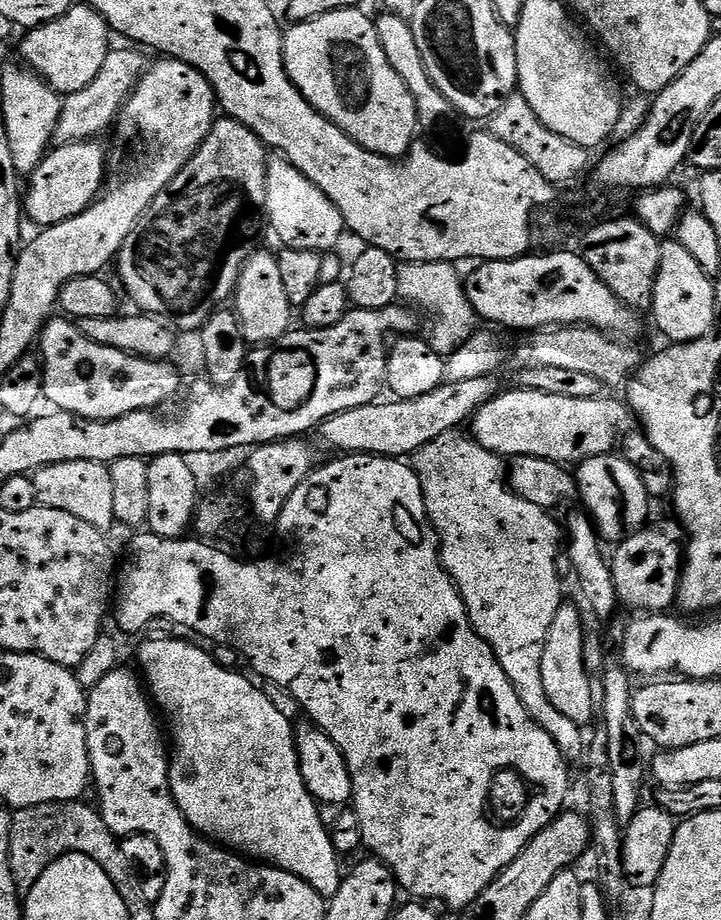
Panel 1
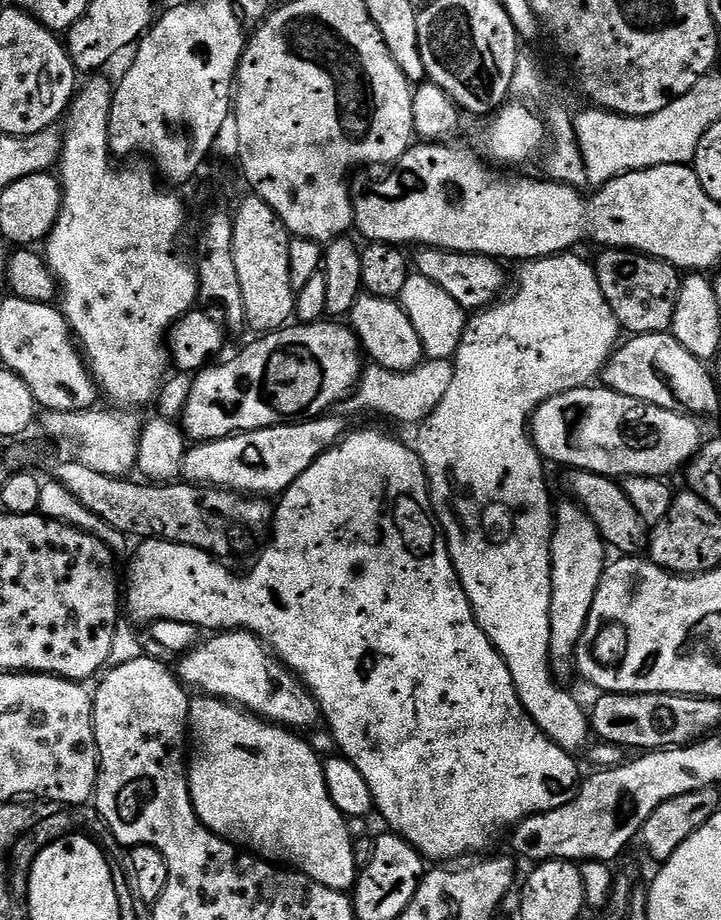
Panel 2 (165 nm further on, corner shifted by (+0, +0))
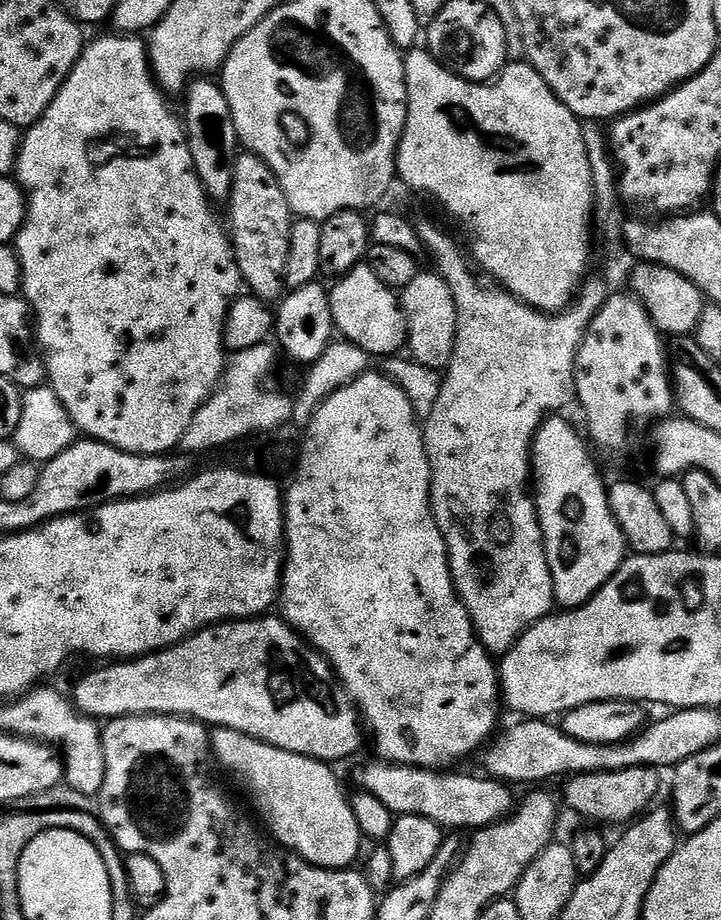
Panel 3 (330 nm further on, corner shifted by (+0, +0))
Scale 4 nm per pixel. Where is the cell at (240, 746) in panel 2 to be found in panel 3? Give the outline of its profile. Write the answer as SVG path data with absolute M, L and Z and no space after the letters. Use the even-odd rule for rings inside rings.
M218 727L210 732L210 752L214 760L216 756L217 762L248 791L257 814L268 823L271 839L280 847L296 852L306 862L320 868L346 868L357 863L361 838L358 818L354 818L349 793L344 793L339 778L328 769L331 767L325 761L275 748L238 730Z

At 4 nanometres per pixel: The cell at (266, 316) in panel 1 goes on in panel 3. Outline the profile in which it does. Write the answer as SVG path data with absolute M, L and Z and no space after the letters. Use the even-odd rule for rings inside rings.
M250 151L237 155L234 166L234 186L232 187L232 197L226 201L228 216L232 219L230 224L230 239L232 250L236 254L236 265L240 271L240 279L246 285L247 291L251 295L265 302L276 302L285 295L284 271L286 270L286 254L290 254L290 230L294 213L286 202L286 194L274 178L274 170L260 156L256 156Z

